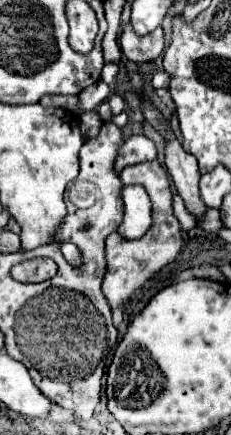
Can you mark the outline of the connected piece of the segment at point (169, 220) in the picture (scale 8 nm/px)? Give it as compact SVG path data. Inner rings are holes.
M153 160L153 162L141 162L137 166L127 166L121 172L123 184L141 184L149 192L149 198L153 202L153 224L147 230L147 234L139 240L125 240L121 234L113 232L107 238L107 274L103 278L103 294L111 308L123 306L127 298L131 298L147 280L151 280L161 268L175 262L185 246L183 230L179 220L173 214L171 208L171 184L167 178L165 168Z

